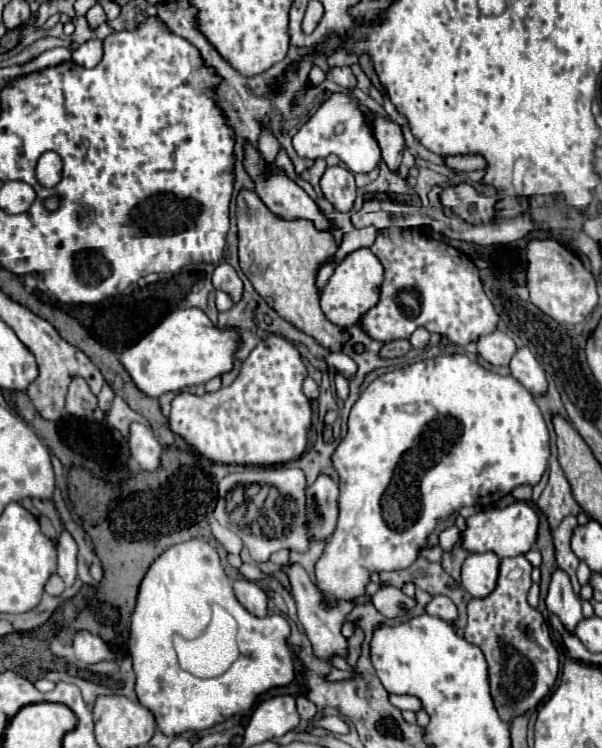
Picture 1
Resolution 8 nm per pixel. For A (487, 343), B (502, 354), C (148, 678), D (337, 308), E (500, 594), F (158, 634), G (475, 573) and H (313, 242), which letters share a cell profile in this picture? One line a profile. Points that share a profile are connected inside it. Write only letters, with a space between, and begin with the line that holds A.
A B
C F
D
E
G
H

